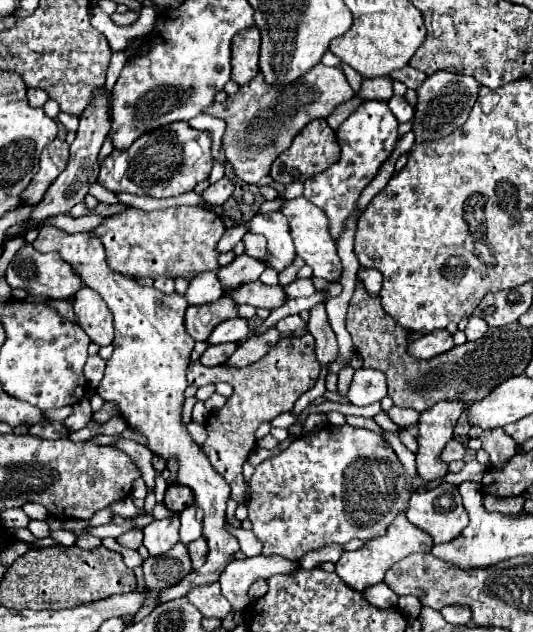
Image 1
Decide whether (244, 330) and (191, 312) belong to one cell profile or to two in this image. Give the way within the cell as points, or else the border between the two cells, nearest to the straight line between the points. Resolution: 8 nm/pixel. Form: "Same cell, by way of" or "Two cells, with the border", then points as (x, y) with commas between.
Two cells, with the border (206, 342), (206, 340), (210, 337), (212, 331), (220, 323), (222, 323), (222, 321), (237, 316)

